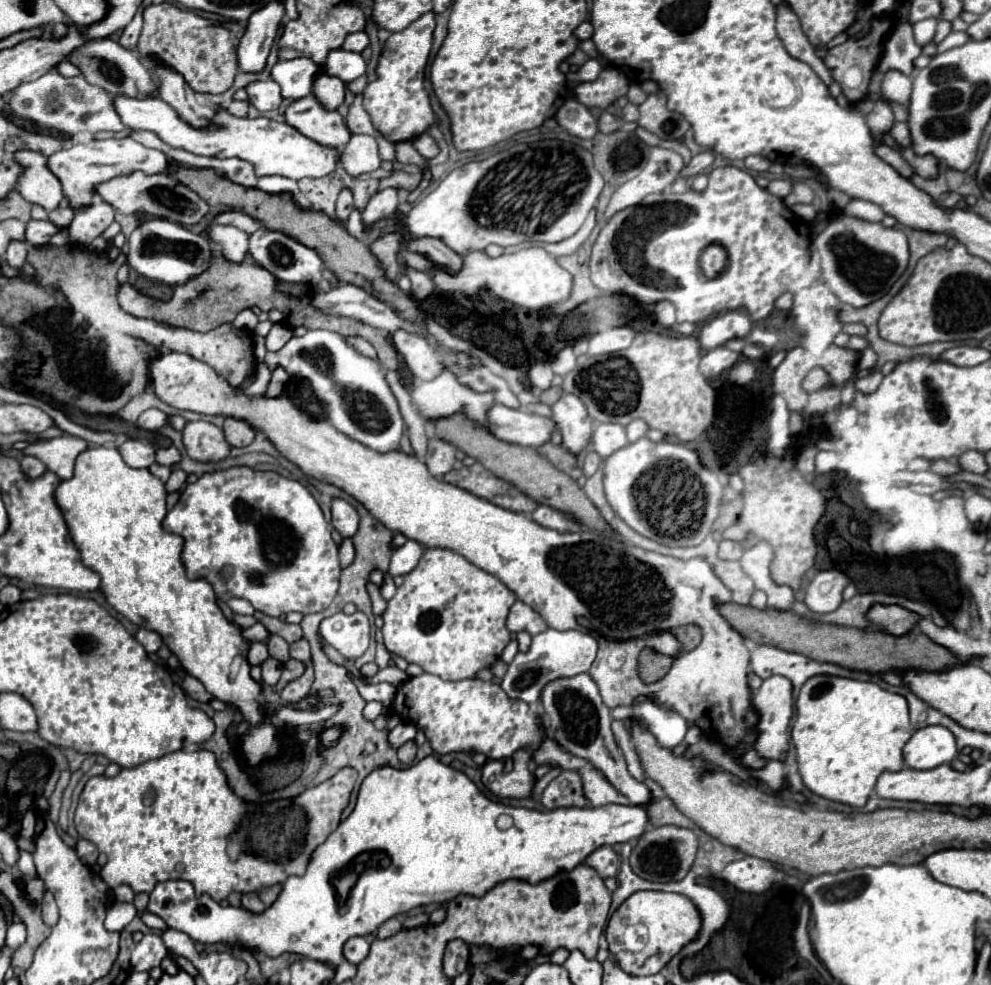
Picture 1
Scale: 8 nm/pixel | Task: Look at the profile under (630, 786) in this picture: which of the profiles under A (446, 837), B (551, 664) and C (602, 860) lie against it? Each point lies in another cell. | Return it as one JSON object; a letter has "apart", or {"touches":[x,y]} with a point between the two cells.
{"A":{"touches":[638,806]},"B":{"touches":[563,677]},"C":"apart"}

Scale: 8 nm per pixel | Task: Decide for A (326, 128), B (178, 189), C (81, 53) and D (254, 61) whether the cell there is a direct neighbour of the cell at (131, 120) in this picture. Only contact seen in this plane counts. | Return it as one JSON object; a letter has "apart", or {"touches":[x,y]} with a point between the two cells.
{"A":{"touches":[310,138]},"B":"apart","C":{"touches":[134,97]},"D":"apart"}

